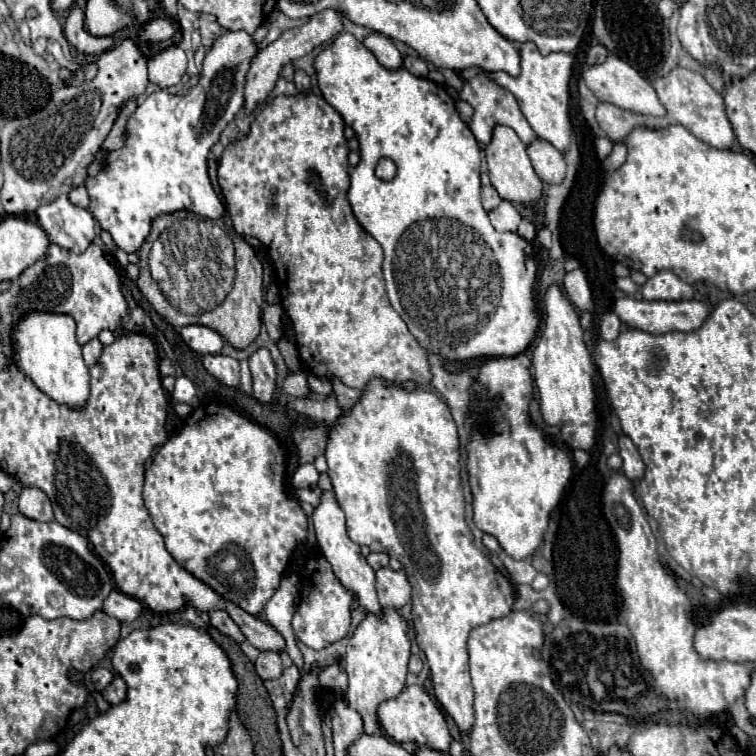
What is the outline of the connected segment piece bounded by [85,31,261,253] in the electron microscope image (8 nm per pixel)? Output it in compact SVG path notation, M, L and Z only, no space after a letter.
M225 31L223 35L215 37L211 49L203 59L199 83L193 89L189 89L187 95L171 95L169 91L159 89L151 93L141 105L137 105L135 113L129 117L127 123L123 149L109 153L109 167L85 181L85 187L91 197L89 211L95 215L99 225L111 233L117 247L121 247L127 253L137 251L149 235L151 221L163 213L185 209L207 219L219 219L225 215L225 205L213 191L207 175L207 155L209 149L217 143L219 133L237 115L237 111L243 109L247 71L259 49L259 43L255 43L253 37L247 35L247 31Z

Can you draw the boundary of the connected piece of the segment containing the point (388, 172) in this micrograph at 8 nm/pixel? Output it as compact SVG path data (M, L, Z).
M381 159L377 164L375 173L380 179L393 179L395 177L395 163L391 159Z

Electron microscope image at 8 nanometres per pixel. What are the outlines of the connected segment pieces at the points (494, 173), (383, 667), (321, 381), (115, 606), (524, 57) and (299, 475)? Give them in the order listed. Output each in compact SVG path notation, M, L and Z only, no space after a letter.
M503 125L493 127L491 143L487 143L487 147L485 147L485 157L487 157L491 185L497 189L501 199L515 201L515 203L529 203L529 201L537 201L541 197L541 193L543 193L541 179L535 175L535 171L531 167L531 161L525 151L525 143L521 143L521 139L515 135L515 131L511 131L511 127L503 127Z
M387 607L381 611L381 615L367 613L349 639L345 655L345 671L349 675L347 697L349 705L363 717L363 727L367 735L373 735L379 729L375 715L377 705L381 701L397 697L405 687L407 661L411 655L411 639L407 633L409 623L401 615L401 611L395 607Z
M309 374L308 385L310 386L310 391L314 391L314 393L318 393L320 395L333 395L331 381L329 381L329 379L325 379L325 377L320 378Z
M113 589L111 595L103 603L103 613L119 619L121 623L131 623L141 613L141 603L135 597L129 597L121 593L119 589Z
M525 41L519 43L519 55L521 55L521 73L517 77L511 77L503 71L487 73L495 83L509 89L525 119L529 121L531 129L545 141L549 141L559 151L565 151L571 141L571 123L569 123L569 79L571 79L571 67L573 67L573 55L571 53L551 53L541 55L535 43Z
M305 463L305 465L297 467L297 471L295 471L293 479L291 479L291 485L295 489L299 489L299 487L313 489L317 485L317 479L319 479L319 471L315 469L315 465L313 463Z

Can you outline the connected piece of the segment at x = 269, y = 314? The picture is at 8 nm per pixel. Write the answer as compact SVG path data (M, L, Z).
M271 303L263 309L263 323L273 341L279 341L281 337L281 315L283 315L281 303Z

